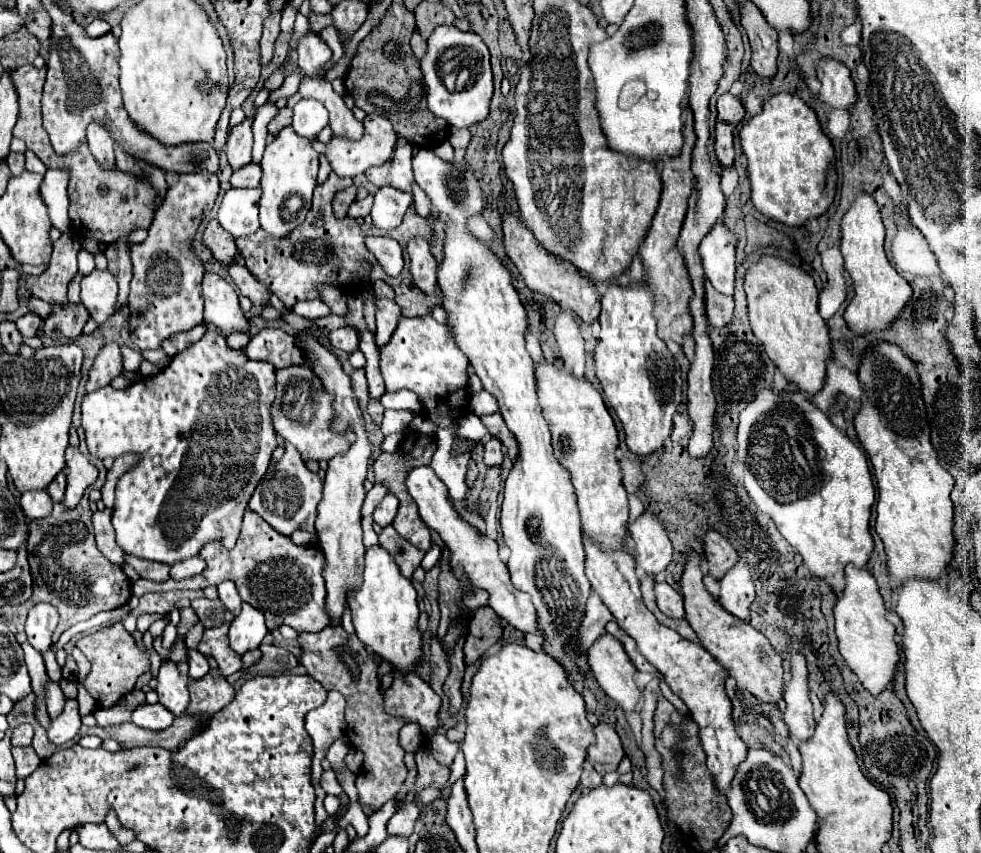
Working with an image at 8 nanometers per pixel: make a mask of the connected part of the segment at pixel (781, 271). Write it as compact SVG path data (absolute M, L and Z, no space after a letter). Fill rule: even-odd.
M761 256L757 262L753 262L745 272L745 292L747 292L747 304L749 304L749 320L753 334L761 340L767 356L775 362L775 366L783 372L783 376L797 384L801 392L817 394L823 388L825 382L825 362L831 356L831 342L829 342L829 330L825 320L817 312L817 286L811 274L807 274L803 268L793 266L777 256Z

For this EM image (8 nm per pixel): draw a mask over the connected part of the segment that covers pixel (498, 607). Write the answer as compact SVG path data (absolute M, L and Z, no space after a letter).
M419 466L419 468L411 468L411 472L407 472L405 476L405 484L409 494L413 496L413 500L419 506L419 516L423 518L423 522L433 528L435 532L439 532L441 540L447 544L447 548L451 550L451 566L457 578L467 576L467 580L475 586L475 588L483 588L487 590L489 596L489 606L503 618L507 620L507 624L511 624L513 628L521 630L521 632L537 632L537 622L535 622L535 608L531 604L531 598L525 592L519 592L513 588L511 580L509 580L509 572L507 566L499 560L497 554L497 542L487 538L487 536L479 536L479 532L469 526L465 520L459 518L459 514L455 512L455 508L449 502L449 494L445 484L437 478L437 474L429 468L429 466Z

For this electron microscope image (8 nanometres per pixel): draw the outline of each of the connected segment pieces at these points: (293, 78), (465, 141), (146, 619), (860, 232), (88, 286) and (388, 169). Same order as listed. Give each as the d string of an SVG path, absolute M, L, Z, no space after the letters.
M297 67L288 74L280 88L271 92L267 100L268 103L276 102L281 98L288 98L298 91L300 82L305 77L305 73L301 68Z
M449 128L448 141L455 150L466 149L471 141L471 135L467 128Z
M143 614L137 619L137 629L144 634L154 621L163 619L165 616L166 614Z
M857 192L841 220L841 254L855 290L855 296L845 310L845 320L857 334L887 328L911 298L911 286L895 272L895 268L891 268L883 250L883 240L885 228L877 202L867 192Z
M93 270L91 274L87 274L81 280L81 302L85 304L85 308L89 310L89 316L101 326L107 322L107 318L115 312L115 304L117 304L117 280L109 270Z
M399 138L397 148L391 156L391 160L379 168L371 168L365 172L367 180L375 186L391 186L403 192L413 190L413 169L412 169L412 144L409 144L405 138Z

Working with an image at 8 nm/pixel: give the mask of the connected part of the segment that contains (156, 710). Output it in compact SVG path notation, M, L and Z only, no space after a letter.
M145 704L133 712L131 722L149 730L165 730L173 724L173 714L167 712L167 708L163 708L161 704Z

